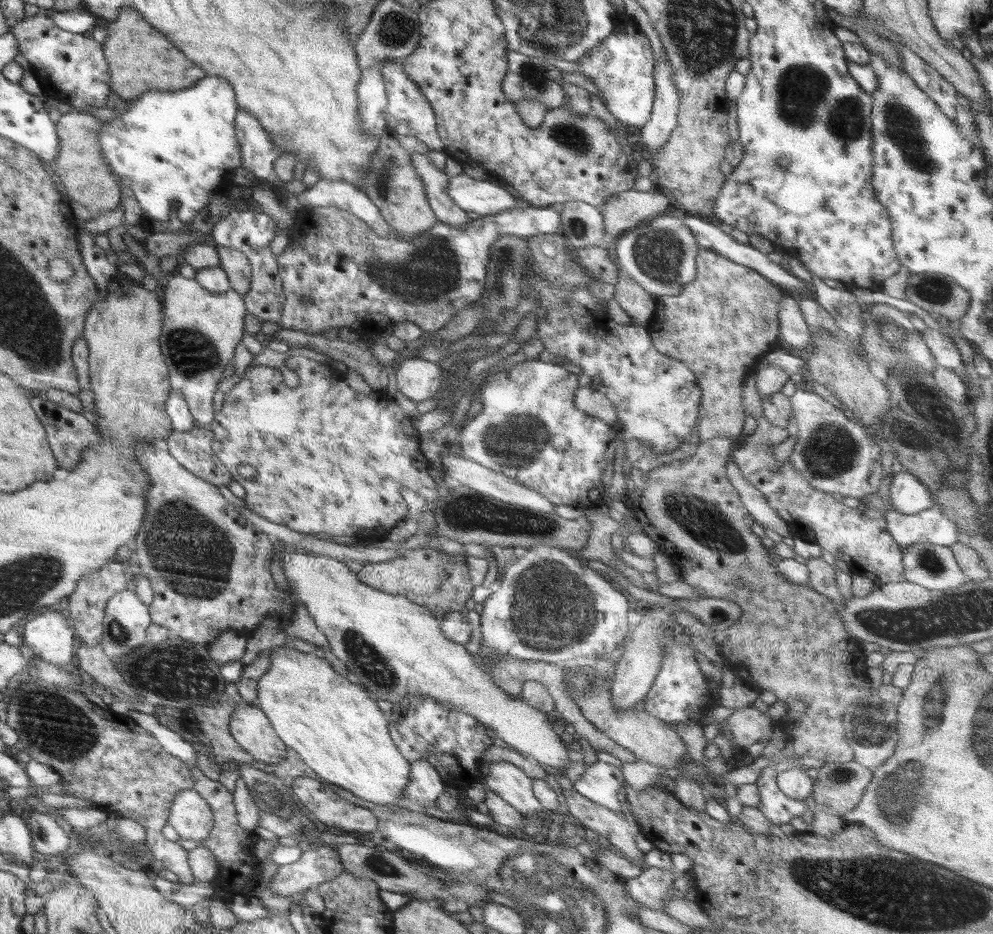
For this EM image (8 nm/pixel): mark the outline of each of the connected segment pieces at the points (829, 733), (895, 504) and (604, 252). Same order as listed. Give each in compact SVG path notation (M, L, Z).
M712 438L712 440L699 443L697 453L686 459L682 466L676 468L676 465L672 466L670 464L660 466L660 468L655 468L646 473L645 476L642 477L642 481L637 484L633 490L630 490L628 496L626 496L626 503L630 505L630 512L624 515L626 524L622 524L623 533L625 535L640 533L648 537L650 536L650 539L654 538L659 546L662 540L670 542L670 544L674 546L674 550L669 554L673 557L673 561L678 564L682 574L684 574L682 582L689 585L692 590L697 591L702 598L727 599L738 604L741 608L739 619L735 620L730 627L724 628L723 631L716 631L714 634L717 638L719 650L724 657L728 658L728 669L735 673L738 680L747 682L747 684L750 684L756 689L771 691L776 694L777 700L783 700L788 704L786 714L777 725L789 736L789 744L792 744L793 752L798 754L798 756L810 756L812 758L822 759L823 761L850 762L855 760L854 751L852 747L847 744L845 728L842 724L844 720L843 716L850 704L865 698L870 699L870 684L867 682L866 677L867 658L859 641L852 637L850 633L846 632L844 623L842 623L842 619L840 619L840 615L838 615L838 605L826 596L823 596L820 592L813 590L810 586L789 582L784 578L782 573L778 573L778 571L776 571L778 563L775 563L771 558L772 551L766 549L761 544L761 539L750 531L754 520L752 516L750 516L748 509L742 504L738 491L730 484L730 480L728 480L726 474L727 459L731 453L730 448L733 446L735 446L734 438Z
M902 470L893 476L890 485L890 504L894 511L902 515L910 515L933 506L934 499L918 477Z
M604 244L587 246L576 252L578 256L577 263L590 272L590 276L596 282L608 282L616 284L618 282L620 271L616 267L616 262L610 258L610 253Z

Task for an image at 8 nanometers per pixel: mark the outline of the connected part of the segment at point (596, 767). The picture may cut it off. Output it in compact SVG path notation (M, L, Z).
M597 760L596 763L586 765L586 771L574 779L572 785L587 800L625 818L618 800L618 792L624 789L624 782L623 772L616 765Z

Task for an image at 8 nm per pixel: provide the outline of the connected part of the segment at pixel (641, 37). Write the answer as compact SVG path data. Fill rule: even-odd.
M616 20L616 28L608 39L599 42L590 53L576 62L580 63L578 72L598 87L598 96L606 109L629 133L637 133L646 122L649 122L655 100L655 60L650 40L636 24L630 26L630 22Z

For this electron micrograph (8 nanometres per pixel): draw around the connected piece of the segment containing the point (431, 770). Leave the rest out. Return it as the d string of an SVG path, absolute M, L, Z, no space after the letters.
M420 757L411 764L410 784L398 802L401 808L426 808L436 805L435 801L444 792L445 783L435 765Z

